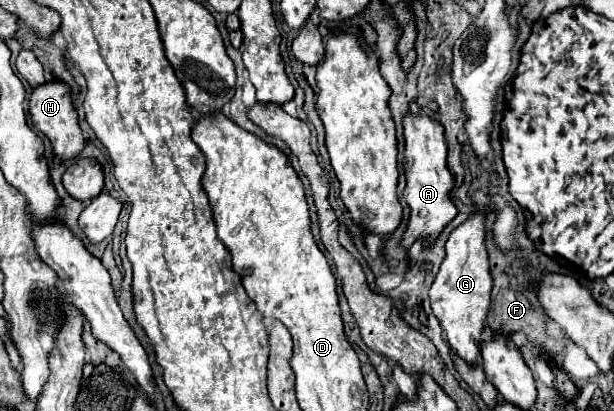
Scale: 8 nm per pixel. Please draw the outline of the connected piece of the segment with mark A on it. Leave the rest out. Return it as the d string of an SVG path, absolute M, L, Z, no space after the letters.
M408 113L404 117L404 137L406 137L404 171L408 179L404 189L404 199L410 207L410 219L402 235L400 247L408 251L416 239L426 239L428 243L436 243L444 227L456 217L456 207L450 199L450 191L454 189L454 175L446 165L448 145L442 125L426 115Z

